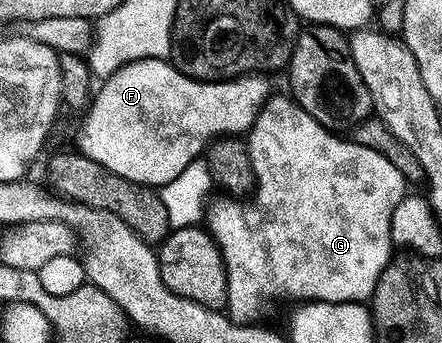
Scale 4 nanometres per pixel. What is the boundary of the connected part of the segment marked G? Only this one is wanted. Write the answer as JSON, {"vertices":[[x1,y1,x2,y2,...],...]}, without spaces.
{"vertices":[[273,94,258,113,254,125,246,133,248,156,254,165,254,177,256,178,256,189,250,201,245,201,240,197,222,197,224,199,218,200,217,203,215,200,211,204,206,215,206,230,214,237,214,241,224,258,226,285,228,286,226,314,232,322,241,325,251,324,255,320,252,318,259,313,260,306,267,299,280,299,283,295,288,299,296,299,295,301,364,303,371,300,378,277,382,273,382,269,386,269,390,258,388,247,393,246,390,221,394,217,394,209,398,209,398,201,402,201,406,194,406,181,402,177,402,173,398,173,398,169,394,169,394,165,390,165,390,161,386,161,386,157,382,157,382,153,378,153,374,149,366,149,366,145,353,143,348,137,339,139,336,136,339,134,323,127,317,119,310,117,310,113,306,113,297,105,295,99,287,94,284,95]]}

